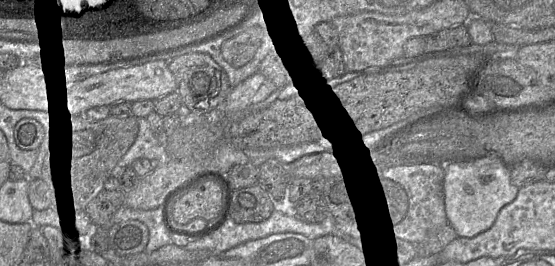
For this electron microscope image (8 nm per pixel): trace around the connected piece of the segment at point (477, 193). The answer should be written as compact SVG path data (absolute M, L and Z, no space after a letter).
M496 157L478 158L473 161L450 161L444 164L444 203L446 217L460 237L474 237L488 230L499 211L511 203L519 188L512 184L510 170Z

